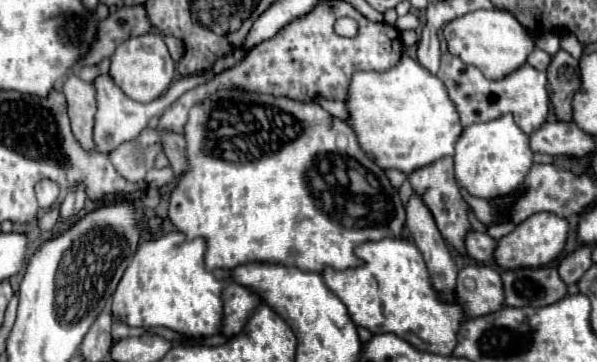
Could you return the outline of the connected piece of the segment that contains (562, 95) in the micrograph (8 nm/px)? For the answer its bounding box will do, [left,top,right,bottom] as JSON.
[546,49,580,121]

